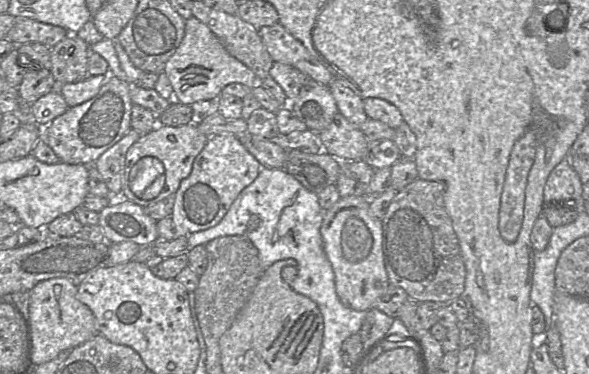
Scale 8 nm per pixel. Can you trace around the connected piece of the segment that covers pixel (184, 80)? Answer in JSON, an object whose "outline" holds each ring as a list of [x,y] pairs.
{"outline":[[[194,16],[185,20],[185,35],[167,61],[164,73],[174,91],[173,101],[186,105],[218,98],[222,89],[230,83],[254,87],[259,82],[255,73],[232,56],[210,28]]]}

